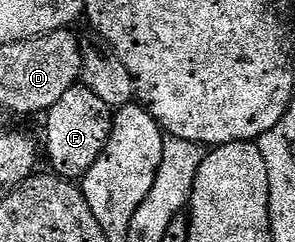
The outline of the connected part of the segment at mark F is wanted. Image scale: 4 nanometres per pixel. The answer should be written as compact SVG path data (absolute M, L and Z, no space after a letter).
M78 85L67 89L59 101L55 101L53 108L44 116L45 119L45 143L43 139L43 151L49 154L49 163L54 172L63 179L80 181L86 173L99 161L99 153L109 140L109 134L113 128L114 108L108 107L100 97L95 97L91 89L84 85Z

